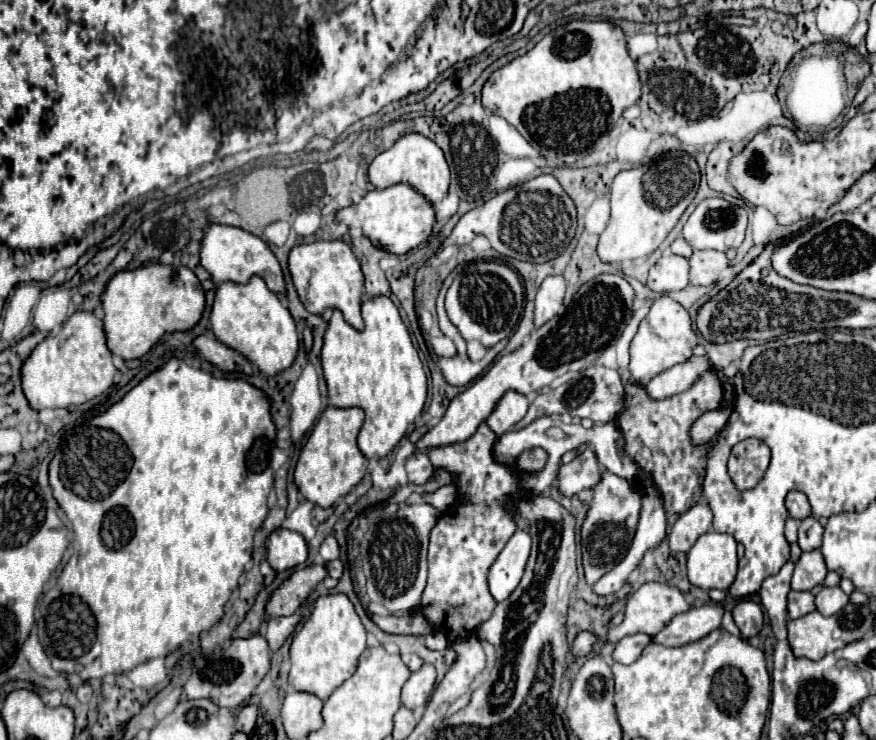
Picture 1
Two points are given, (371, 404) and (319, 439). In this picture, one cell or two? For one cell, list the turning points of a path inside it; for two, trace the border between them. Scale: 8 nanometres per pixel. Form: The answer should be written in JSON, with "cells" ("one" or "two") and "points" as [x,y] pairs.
{"cells":"two","points":[[329,406],[336,408],[358,407],[364,410],[365,420],[363,428],[358,434],[357,443],[360,452],[371,462]]}

